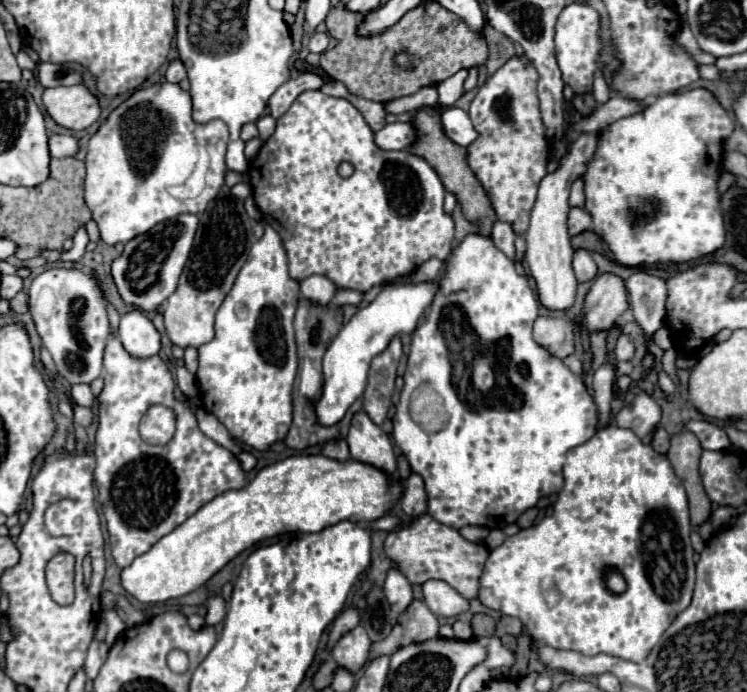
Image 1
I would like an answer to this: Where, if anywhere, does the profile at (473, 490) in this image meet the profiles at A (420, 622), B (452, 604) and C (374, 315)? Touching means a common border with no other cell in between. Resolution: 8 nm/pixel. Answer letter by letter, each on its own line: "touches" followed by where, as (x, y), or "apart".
A: apart
B: apart
C: touches (428, 308)

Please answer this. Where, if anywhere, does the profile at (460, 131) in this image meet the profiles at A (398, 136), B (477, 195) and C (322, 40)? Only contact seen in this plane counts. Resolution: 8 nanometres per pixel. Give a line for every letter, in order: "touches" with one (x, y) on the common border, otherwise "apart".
A: apart
B: touches (447, 135)
C: apart

